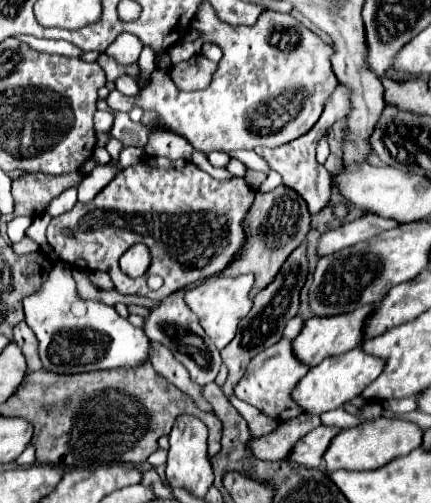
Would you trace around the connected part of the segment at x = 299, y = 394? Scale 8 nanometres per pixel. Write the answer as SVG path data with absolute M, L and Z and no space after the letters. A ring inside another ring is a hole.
M355 348L355 350L345 352L345 354L331 356L331 358L323 360L319 366L313 366L307 372L307 376L297 384L293 398L309 414L311 412L321 414L321 412L339 408L345 402L349 402L351 398L359 396L375 378L379 378L381 372L383 372L383 360L381 358L367 354L363 348Z

